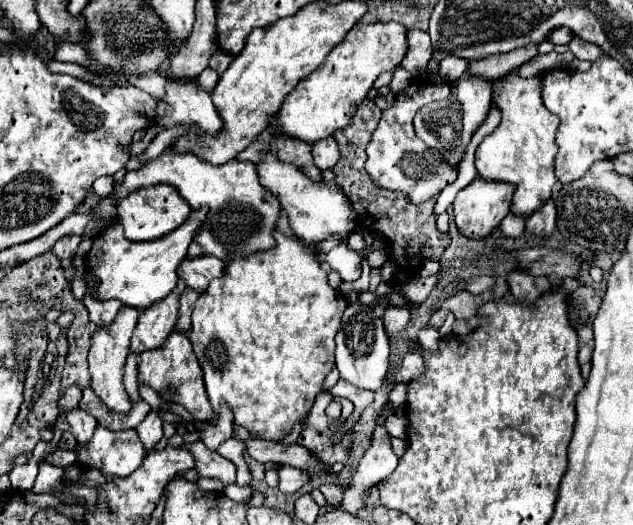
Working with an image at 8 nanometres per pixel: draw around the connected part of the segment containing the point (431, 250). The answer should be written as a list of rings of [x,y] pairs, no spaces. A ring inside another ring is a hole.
[[[364,99],[358,105],[358,111],[354,113],[352,121],[332,135],[340,149],[340,159],[332,167],[332,171],[334,171],[334,181],[344,191],[344,195],[352,203],[354,211],[358,213],[358,223],[366,229],[374,229],[378,235],[382,235],[390,243],[388,255],[396,265],[394,281],[410,281],[414,277],[416,269],[420,269],[420,265],[424,261],[428,261],[428,259],[440,261],[444,249],[450,243],[450,237],[436,229],[436,215],[434,215],[436,199],[414,205],[402,191],[388,191],[388,189],[374,185],[368,171],[364,169],[364,163],[366,163],[364,149],[366,149],[372,133],[378,127],[380,113],[382,111],[374,105],[374,101]]]

